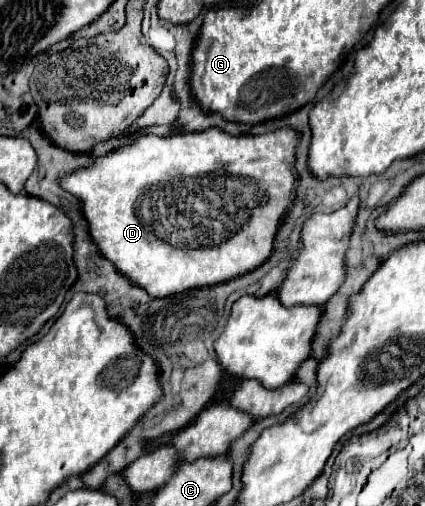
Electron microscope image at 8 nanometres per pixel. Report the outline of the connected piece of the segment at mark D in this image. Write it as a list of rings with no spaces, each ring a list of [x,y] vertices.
[[[216,127],[202,133],[172,133],[166,137],[142,135],[100,157],[94,165],[70,171],[60,185],[80,199],[90,237],[100,255],[130,283],[144,287],[152,297],[164,297],[230,281],[268,259],[274,235],[294,199],[294,151],[298,139],[292,129],[254,137],[228,135]]]

